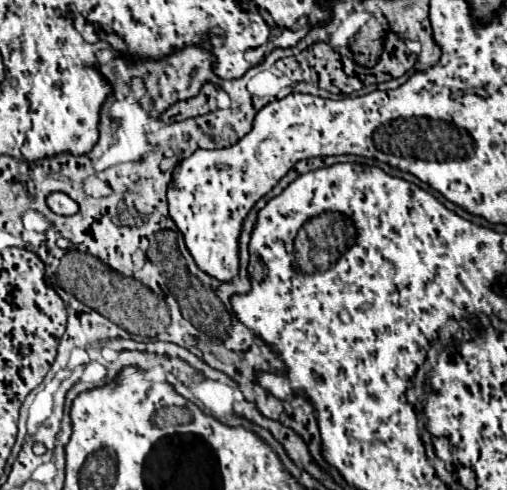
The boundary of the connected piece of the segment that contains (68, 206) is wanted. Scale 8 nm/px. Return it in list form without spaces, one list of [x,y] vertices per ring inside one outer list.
[[[59,193],[57,197],[63,197],[63,199],[53,199],[53,195],[47,197],[47,205],[51,207],[51,211],[55,211],[59,215],[73,215],[73,213],[77,213],[79,205],[73,199],[69,199],[65,193]]]

